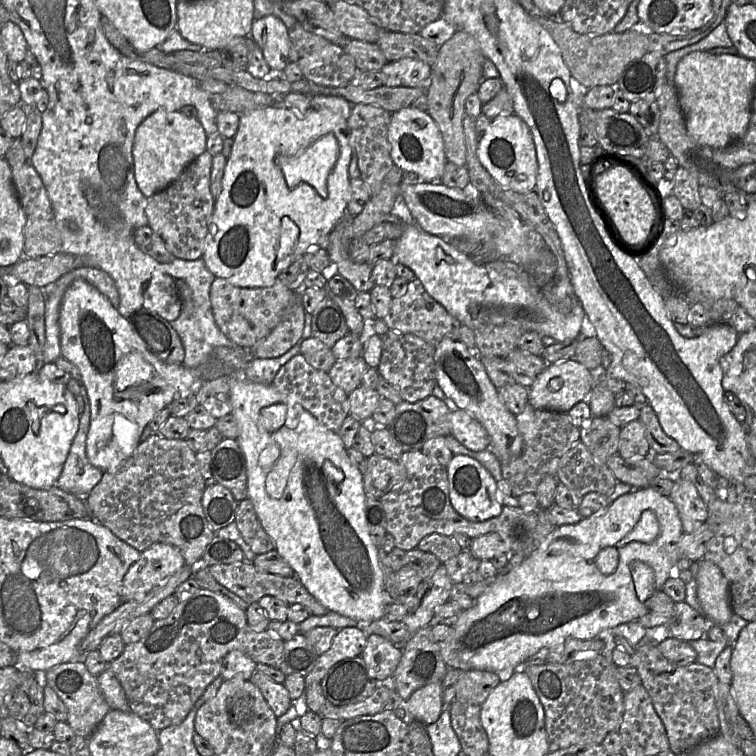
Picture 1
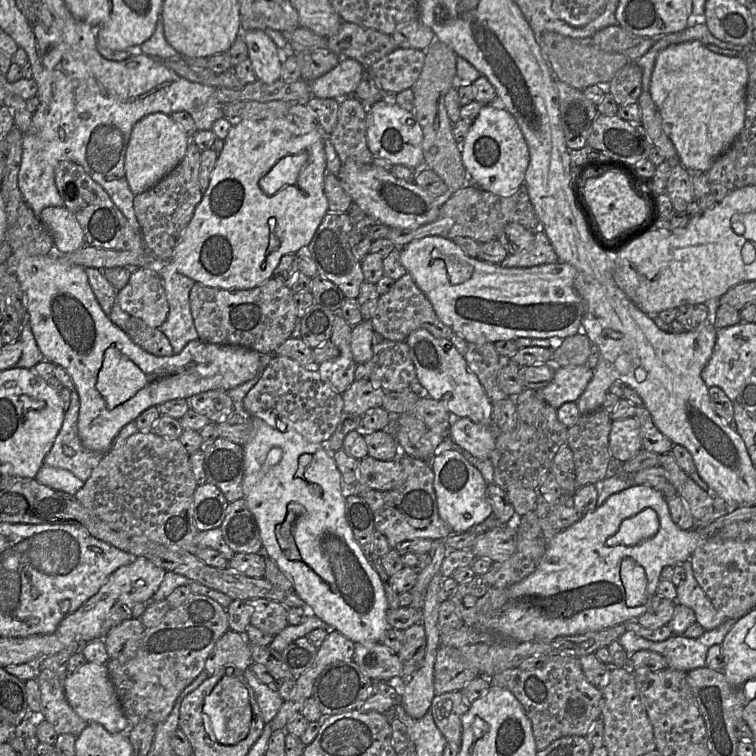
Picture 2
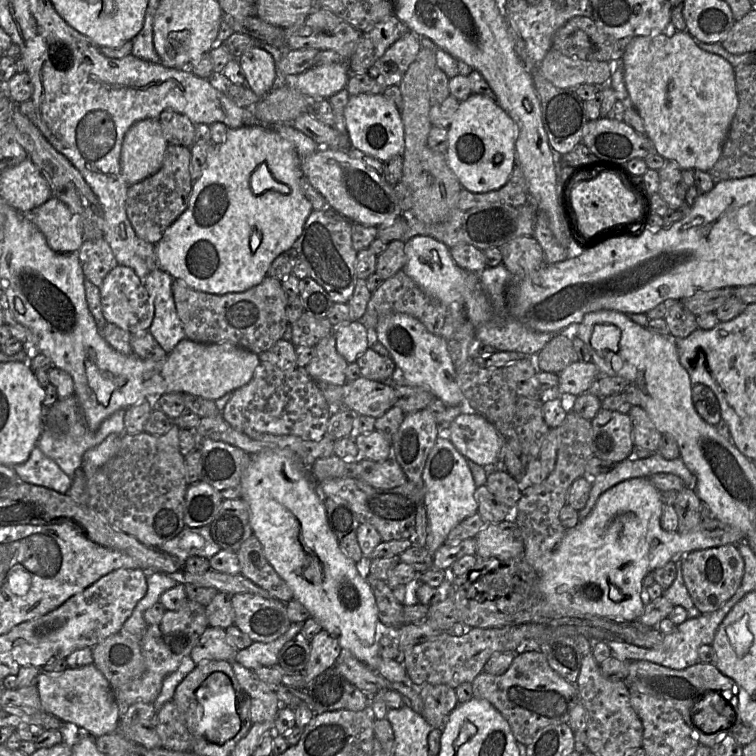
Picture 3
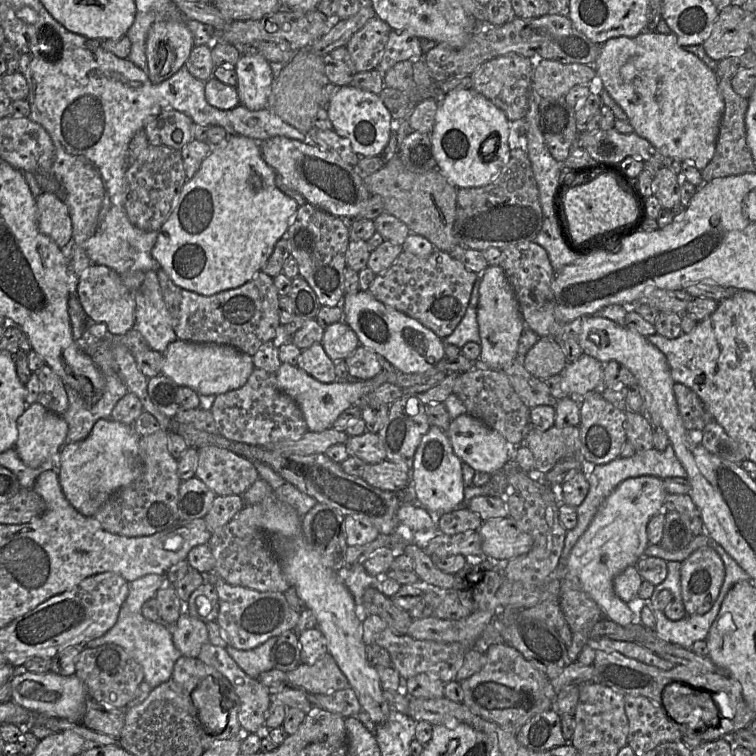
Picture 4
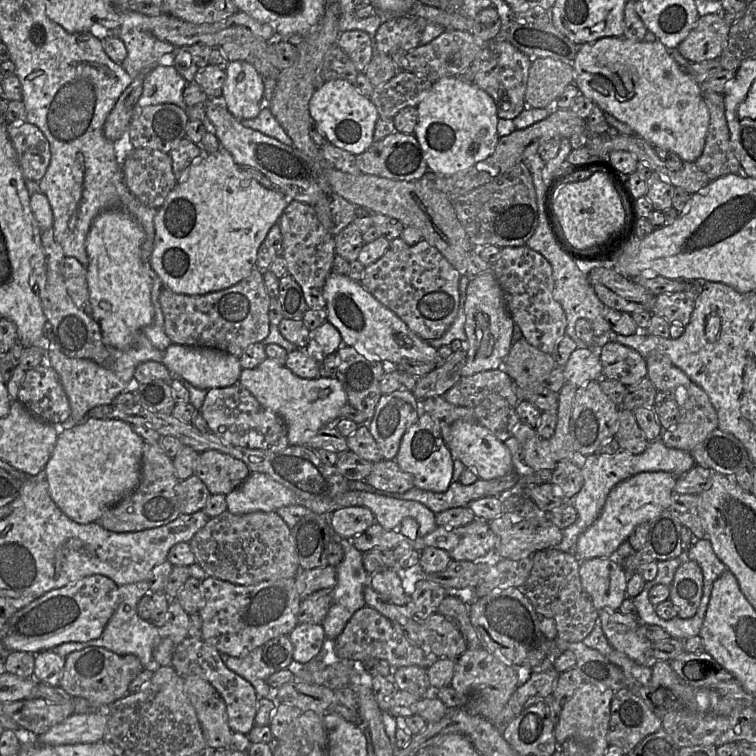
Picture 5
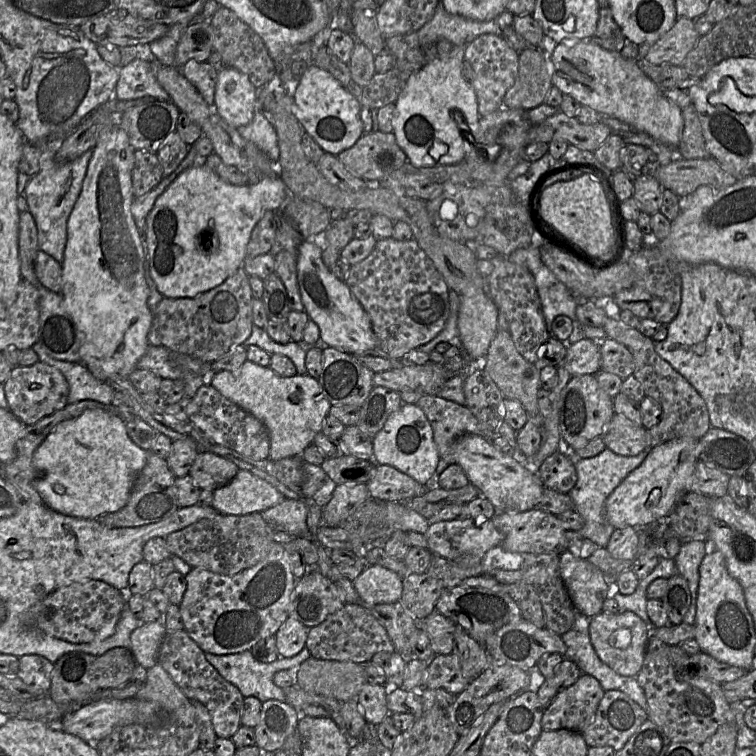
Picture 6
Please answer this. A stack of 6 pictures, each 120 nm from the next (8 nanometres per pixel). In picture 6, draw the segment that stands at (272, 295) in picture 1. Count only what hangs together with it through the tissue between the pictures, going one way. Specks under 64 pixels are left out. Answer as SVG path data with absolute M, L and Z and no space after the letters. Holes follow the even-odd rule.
M241 267L223 283L195 297L162 297L155 314L159 322L161 345L173 353L182 353L211 363L251 335L252 289L246 271Z

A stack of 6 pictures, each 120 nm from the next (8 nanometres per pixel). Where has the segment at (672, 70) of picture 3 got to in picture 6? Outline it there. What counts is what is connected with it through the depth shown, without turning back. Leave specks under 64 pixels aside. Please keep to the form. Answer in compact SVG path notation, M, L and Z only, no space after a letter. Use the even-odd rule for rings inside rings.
M580 41L573 46L556 44L550 62L553 86L564 95L678 148L684 125L682 109L644 74L637 60L627 59L620 52L608 51L591 41Z

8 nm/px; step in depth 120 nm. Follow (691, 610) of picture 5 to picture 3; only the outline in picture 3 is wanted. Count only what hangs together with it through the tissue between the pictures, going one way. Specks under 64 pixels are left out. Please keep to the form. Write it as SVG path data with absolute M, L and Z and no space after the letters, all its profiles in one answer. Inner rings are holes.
M722 545L686 554L682 576L695 607L702 613L720 609L738 590L744 574L744 560L737 545Z

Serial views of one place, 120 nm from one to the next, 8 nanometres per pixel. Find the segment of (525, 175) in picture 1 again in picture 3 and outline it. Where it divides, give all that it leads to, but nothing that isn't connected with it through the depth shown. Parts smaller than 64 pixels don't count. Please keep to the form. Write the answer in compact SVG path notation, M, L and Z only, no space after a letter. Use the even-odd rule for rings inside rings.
M471 94L460 102L447 130L446 160L463 189L484 193L498 190L507 183L516 165L518 129L496 100Z

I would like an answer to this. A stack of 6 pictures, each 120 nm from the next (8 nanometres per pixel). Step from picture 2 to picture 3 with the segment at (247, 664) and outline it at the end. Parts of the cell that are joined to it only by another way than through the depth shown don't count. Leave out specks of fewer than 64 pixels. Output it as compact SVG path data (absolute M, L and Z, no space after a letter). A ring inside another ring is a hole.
M209 626L201 635L189 657L195 664L209 660L231 662L234 661L237 651L227 643L224 629Z

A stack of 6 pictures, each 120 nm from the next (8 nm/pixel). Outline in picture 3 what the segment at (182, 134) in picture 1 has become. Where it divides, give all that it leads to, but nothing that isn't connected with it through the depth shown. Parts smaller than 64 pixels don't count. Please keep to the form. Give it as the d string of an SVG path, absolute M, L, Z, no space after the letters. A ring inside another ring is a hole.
M157 118L135 123L124 137L120 158L127 184L137 183L158 171L168 145Z

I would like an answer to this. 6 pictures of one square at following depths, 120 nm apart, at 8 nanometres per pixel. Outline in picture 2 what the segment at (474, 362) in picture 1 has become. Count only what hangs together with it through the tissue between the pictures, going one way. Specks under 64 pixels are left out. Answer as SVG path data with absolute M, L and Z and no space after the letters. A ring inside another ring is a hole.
M417 329L408 335L405 342L411 350L411 358L415 365L417 379L426 396L441 402L450 414L469 418L482 425L492 426L493 403L486 395L477 376L469 370L464 356L458 352L448 339L436 338L426 329Z

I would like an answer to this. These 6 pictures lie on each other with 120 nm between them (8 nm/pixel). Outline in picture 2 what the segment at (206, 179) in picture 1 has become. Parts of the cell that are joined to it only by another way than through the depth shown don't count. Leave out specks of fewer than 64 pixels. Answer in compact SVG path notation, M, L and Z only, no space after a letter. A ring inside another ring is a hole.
M190 141L181 162L153 187L134 197L133 207L144 244L160 259L171 259L195 208L202 200L204 191L199 184L200 155L201 150Z

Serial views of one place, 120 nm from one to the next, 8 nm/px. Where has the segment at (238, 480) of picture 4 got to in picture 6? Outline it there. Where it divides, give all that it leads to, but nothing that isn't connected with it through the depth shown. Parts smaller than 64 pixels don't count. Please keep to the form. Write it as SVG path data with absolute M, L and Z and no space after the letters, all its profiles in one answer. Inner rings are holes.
M197 452L188 474L200 489L215 491L227 485L238 471L230 460L212 452Z

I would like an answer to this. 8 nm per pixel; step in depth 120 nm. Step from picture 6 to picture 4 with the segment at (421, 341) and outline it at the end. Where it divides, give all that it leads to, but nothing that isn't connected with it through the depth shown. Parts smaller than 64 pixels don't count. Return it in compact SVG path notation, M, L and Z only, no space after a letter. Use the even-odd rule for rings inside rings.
M435 249L426 257L405 250L384 272L377 274L369 292L380 302L419 321L441 339L449 336L462 320L477 274L447 252Z

